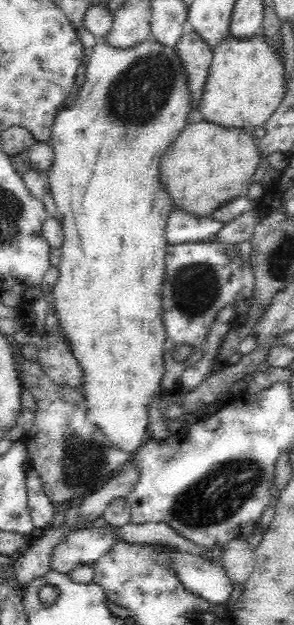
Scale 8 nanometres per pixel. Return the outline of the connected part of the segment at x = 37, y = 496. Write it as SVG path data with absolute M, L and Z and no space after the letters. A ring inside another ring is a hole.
M30 470L26 474L26 486L28 486L28 508L32 514L34 526L44 528L44 526L52 524L54 514L56 514L56 504L44 492L42 478L36 470Z

